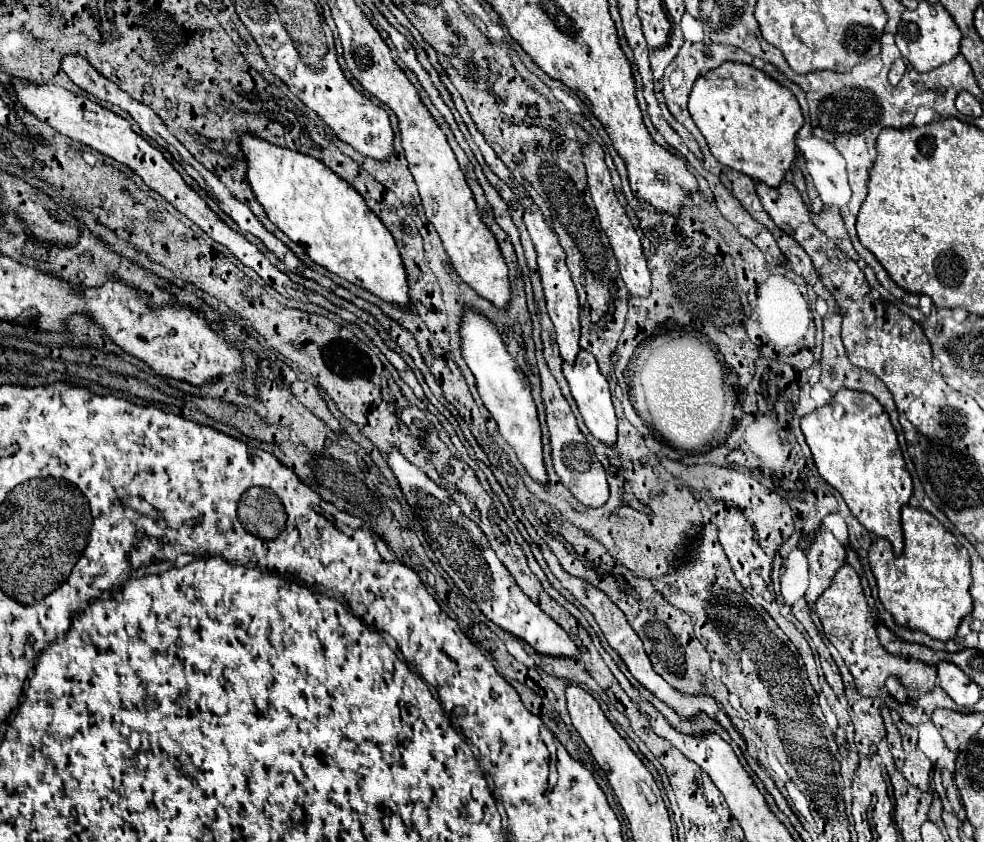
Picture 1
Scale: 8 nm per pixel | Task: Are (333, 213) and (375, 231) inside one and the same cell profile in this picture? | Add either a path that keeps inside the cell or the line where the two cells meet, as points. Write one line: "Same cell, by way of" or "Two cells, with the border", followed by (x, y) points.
Same cell, by way of (377, 239)

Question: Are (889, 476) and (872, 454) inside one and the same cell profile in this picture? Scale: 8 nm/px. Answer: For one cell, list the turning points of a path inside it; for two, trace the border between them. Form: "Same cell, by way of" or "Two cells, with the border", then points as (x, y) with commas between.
Same cell, by way of (878, 467)

